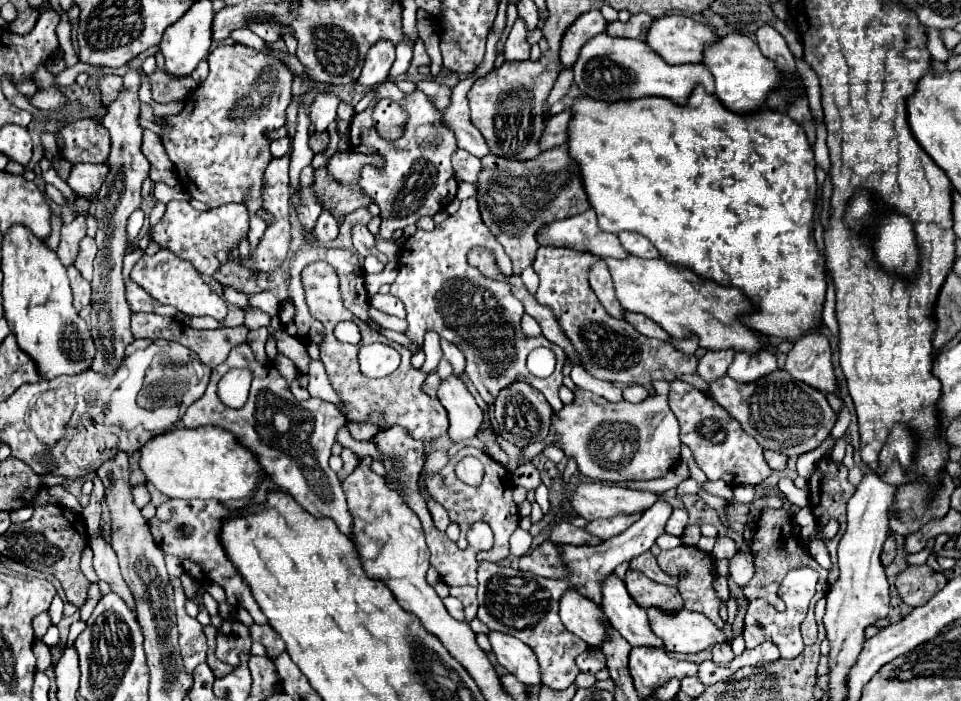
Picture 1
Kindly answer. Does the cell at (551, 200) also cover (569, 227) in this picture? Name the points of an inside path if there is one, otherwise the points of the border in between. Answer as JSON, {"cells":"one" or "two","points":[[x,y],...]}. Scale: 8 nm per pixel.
{"cells":"two","points":[[539,246],[536,234],[542,226],[547,226],[558,220],[564,220],[564,218],[571,218],[576,216],[576,214],[589,210],[591,207]]}

